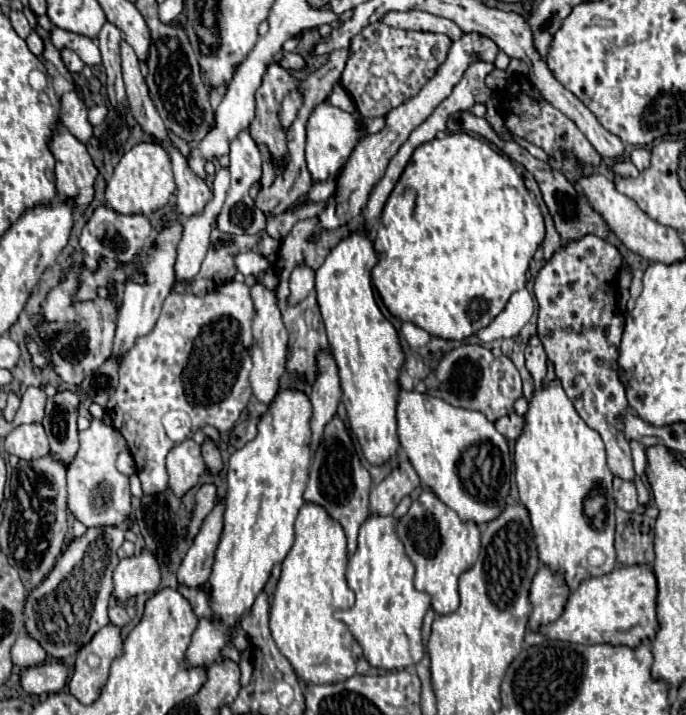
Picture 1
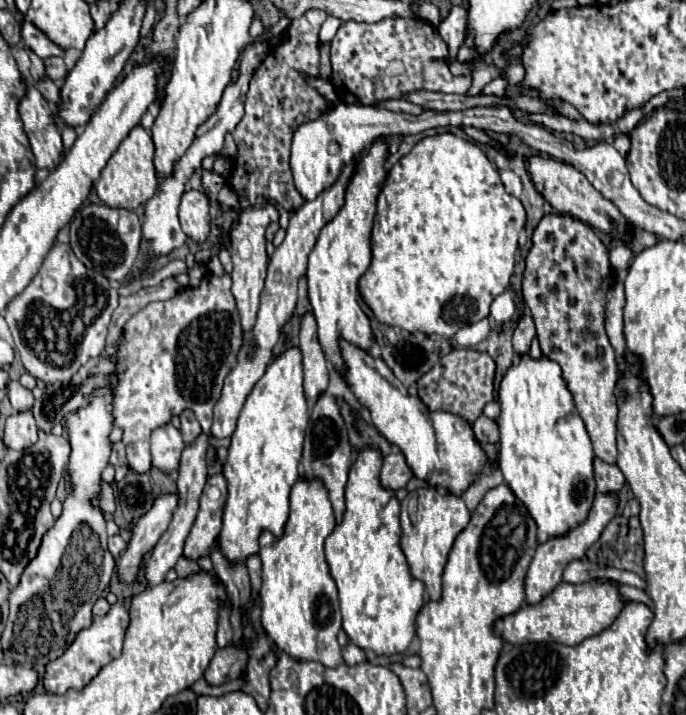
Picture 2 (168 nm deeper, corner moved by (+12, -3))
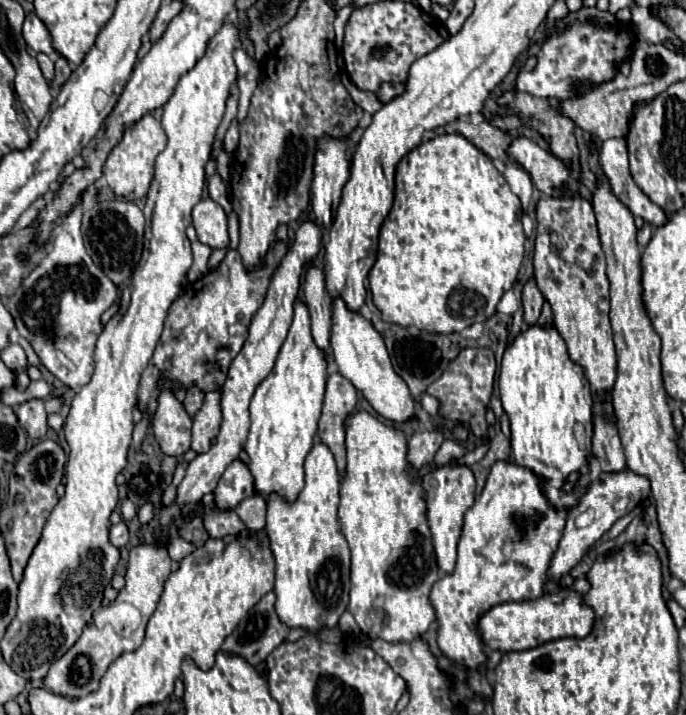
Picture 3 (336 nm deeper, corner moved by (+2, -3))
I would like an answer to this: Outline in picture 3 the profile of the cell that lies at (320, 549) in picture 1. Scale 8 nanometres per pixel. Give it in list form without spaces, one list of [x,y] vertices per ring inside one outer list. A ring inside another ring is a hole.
[[[318,442],[304,462],[306,484],[294,502],[282,500],[278,494],[268,496],[266,532],[276,558],[276,612],[288,626],[320,630],[336,626],[340,614],[348,606],[350,592],[350,550],[338,524],[338,490],[340,474],[332,452]]]

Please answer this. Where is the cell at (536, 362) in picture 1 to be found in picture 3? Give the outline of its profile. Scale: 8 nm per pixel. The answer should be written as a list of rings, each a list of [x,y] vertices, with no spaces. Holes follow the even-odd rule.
[[[530,278],[522,290],[522,304],[524,304],[524,320],[526,324],[536,324],[538,322],[538,316],[540,316],[540,310],[542,310],[542,302],[544,302],[544,296],[542,292],[538,290],[538,284],[534,278]]]

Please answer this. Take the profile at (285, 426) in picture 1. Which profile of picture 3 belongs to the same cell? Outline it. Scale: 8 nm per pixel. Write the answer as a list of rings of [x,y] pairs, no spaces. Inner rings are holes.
[[[298,298],[294,304],[294,320],[290,324],[288,336],[276,356],[276,364],[272,372],[258,384],[252,402],[250,402],[250,434],[246,440],[246,454],[250,456],[250,472],[254,476],[254,486],[258,492],[268,496],[270,492],[278,492],[286,500],[296,500],[304,486],[304,458],[312,448],[314,434],[318,428],[318,416],[322,410],[322,396],[324,396],[324,384],[328,378],[328,360],[326,352],[322,352],[310,332],[310,312],[306,304]]]

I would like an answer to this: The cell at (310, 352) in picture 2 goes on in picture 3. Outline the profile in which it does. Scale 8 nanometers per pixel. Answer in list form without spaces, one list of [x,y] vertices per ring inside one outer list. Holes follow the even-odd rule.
[[[308,266],[304,274],[304,300],[310,308],[312,316],[312,336],[316,344],[322,350],[328,350],[330,344],[330,326],[332,326],[332,300],[326,292],[326,280],[324,280],[324,270],[318,266]]]

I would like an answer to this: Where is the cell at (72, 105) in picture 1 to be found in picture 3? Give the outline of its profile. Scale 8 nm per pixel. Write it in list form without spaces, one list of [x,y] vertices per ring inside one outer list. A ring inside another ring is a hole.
[[[38,54],[36,60],[38,60],[38,64],[40,64],[40,70],[42,70],[44,78],[46,78],[46,80],[52,80],[52,78],[54,78],[54,62],[52,62],[52,58],[46,56],[46,54]]]

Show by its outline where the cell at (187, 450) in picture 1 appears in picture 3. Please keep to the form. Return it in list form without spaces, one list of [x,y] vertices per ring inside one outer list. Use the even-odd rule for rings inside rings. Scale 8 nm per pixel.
[[[162,388],[160,396],[158,396],[158,408],[152,416],[152,432],[162,448],[164,454],[170,456],[182,456],[188,448],[190,448],[190,440],[192,440],[192,418],[188,416],[188,412],[184,410],[182,402],[178,402],[178,398],[172,394],[170,388]]]

